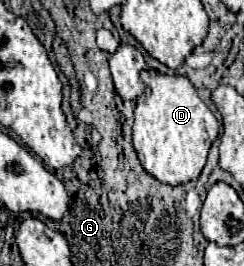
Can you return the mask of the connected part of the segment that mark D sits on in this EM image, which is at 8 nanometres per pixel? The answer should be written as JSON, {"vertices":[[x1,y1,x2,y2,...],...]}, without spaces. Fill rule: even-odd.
{"vertices":[[141,72,145,92,135,106,133,148,147,174,163,184,179,186,195,180,207,160,209,148,219,134,219,122,213,112,201,102,193,84,183,76,151,76]]}

